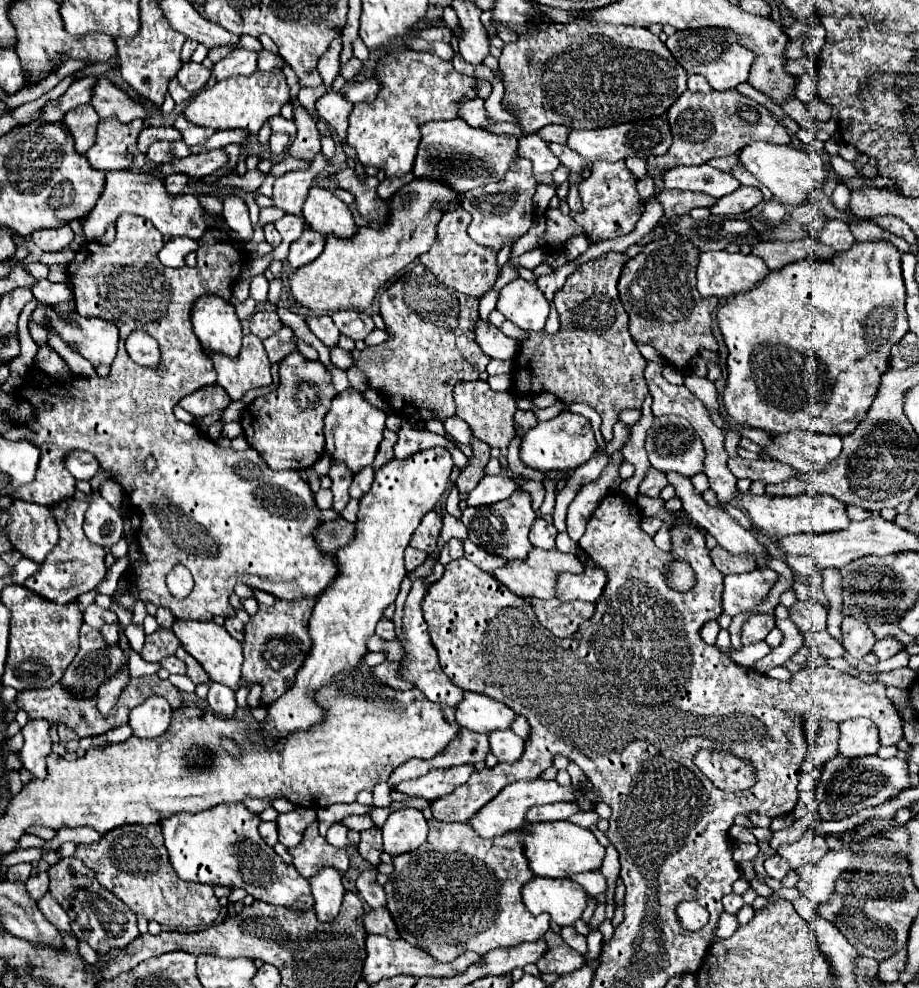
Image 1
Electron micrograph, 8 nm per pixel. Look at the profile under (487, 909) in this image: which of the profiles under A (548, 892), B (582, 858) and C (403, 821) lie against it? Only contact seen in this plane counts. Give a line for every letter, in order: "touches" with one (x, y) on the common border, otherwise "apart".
A: touches (525, 903)
B: touches (525, 852)
C: touches (419, 845)

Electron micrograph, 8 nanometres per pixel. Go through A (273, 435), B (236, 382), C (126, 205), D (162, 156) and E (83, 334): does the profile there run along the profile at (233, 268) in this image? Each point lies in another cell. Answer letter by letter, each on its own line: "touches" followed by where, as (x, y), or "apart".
A: touches (268, 464)
B: touches (214, 367)
C: touches (143, 218)
D: apart
E: touches (105, 320)

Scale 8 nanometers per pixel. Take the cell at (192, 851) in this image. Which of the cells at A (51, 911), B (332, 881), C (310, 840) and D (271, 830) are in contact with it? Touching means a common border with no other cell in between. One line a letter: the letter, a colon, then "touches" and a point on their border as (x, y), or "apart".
A: apart
B: touches (310, 891)
C: touches (299, 872)
D: touches (263, 837)

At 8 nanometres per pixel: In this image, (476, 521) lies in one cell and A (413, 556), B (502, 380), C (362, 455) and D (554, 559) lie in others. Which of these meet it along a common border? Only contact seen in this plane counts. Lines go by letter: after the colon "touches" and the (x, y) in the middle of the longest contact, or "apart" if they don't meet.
A: apart
B: apart
C: apart
D: touches (519, 559)

